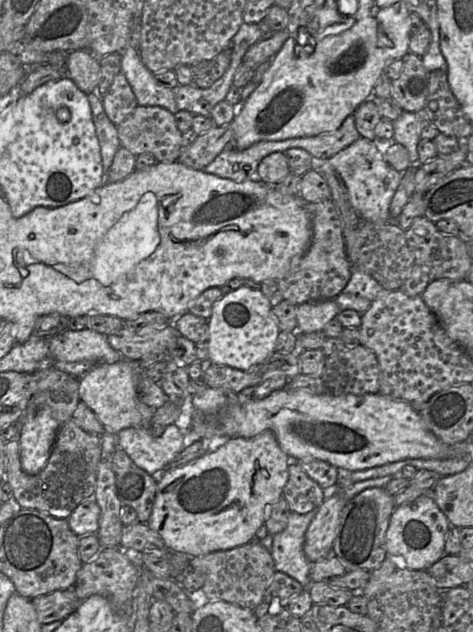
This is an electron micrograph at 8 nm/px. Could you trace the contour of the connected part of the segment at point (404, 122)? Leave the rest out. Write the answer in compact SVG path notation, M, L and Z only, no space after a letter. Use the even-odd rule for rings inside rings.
M422 109L418 112L403 111L393 122L393 141L402 144L409 153L411 164L419 163L418 143L421 139L422 122L428 118L427 111Z

